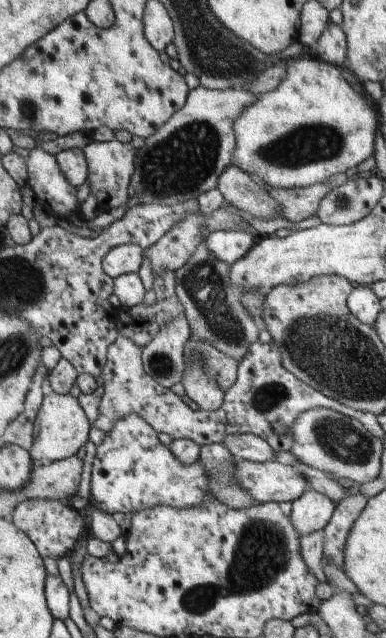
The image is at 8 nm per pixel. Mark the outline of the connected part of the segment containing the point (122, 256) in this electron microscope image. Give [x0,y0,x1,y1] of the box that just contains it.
[102,243,143,279]

